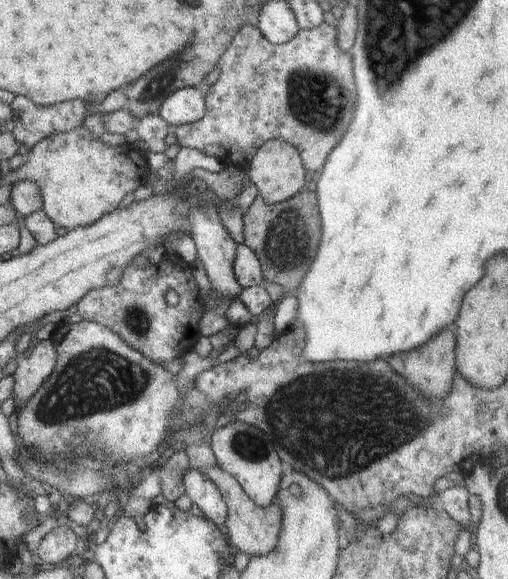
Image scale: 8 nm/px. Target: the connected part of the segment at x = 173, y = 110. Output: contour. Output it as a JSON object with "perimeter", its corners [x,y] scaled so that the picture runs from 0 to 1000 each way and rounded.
{"perimeter":[[[360,150],[339,159],[311,187],[309,197],[335,216],[380,214],[406,195],[404,155]]]}

